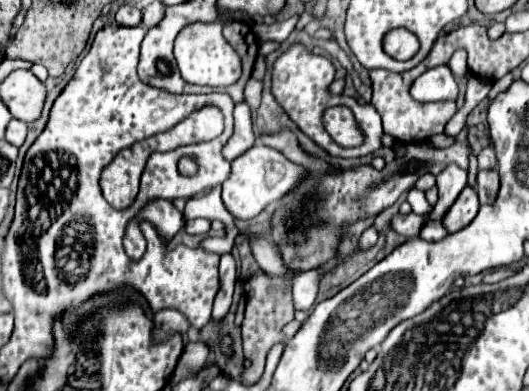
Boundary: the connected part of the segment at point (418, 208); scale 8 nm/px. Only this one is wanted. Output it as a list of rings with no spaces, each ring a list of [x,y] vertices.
[[[410,189],[410,193],[408,193],[408,203],[412,205],[412,211],[418,213],[418,215],[422,215],[422,213],[426,215],[426,213],[432,211],[432,205],[426,201],[424,193],[418,191],[418,189]]]

